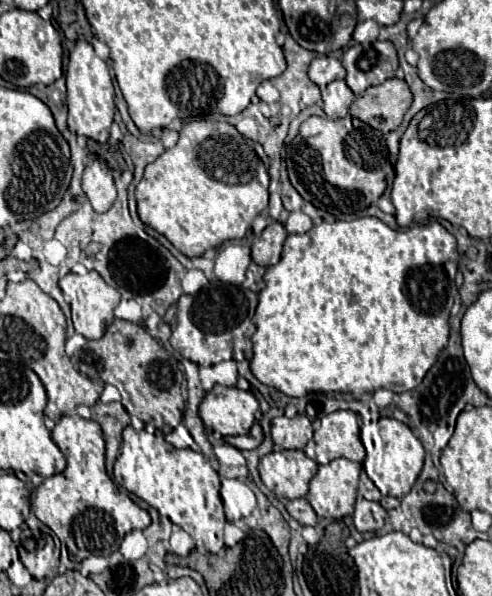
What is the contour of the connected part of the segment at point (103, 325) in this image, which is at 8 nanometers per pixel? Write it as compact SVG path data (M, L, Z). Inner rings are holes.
M69 272L59 280L59 286L61 286L63 294L69 296L69 300L71 300L75 330L81 336L85 336L87 340L99 340L105 334L107 326L113 322L113 308L119 304L121 294L117 294L117 290L107 286L97 272L87 272L85 276L77 276L77 274Z

